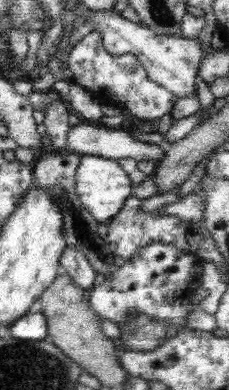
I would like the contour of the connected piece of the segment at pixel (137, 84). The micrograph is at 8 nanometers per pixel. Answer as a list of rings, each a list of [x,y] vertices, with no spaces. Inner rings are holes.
[[[94,28],[81,40],[75,41],[68,56],[68,68],[73,72],[71,82],[76,82],[101,101],[122,106],[137,120],[157,120],[175,107],[177,96],[149,79],[141,61],[127,53],[113,56],[104,49],[101,31]]]

